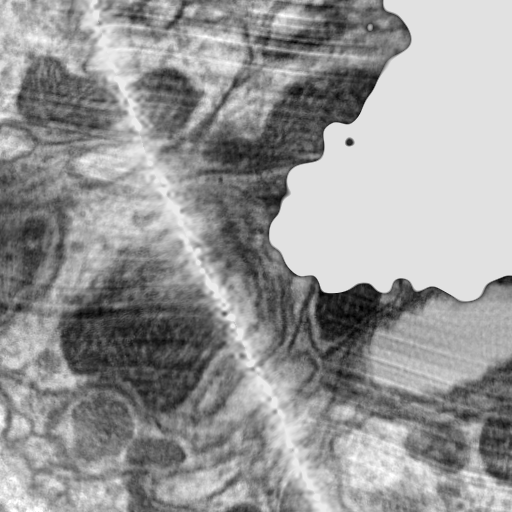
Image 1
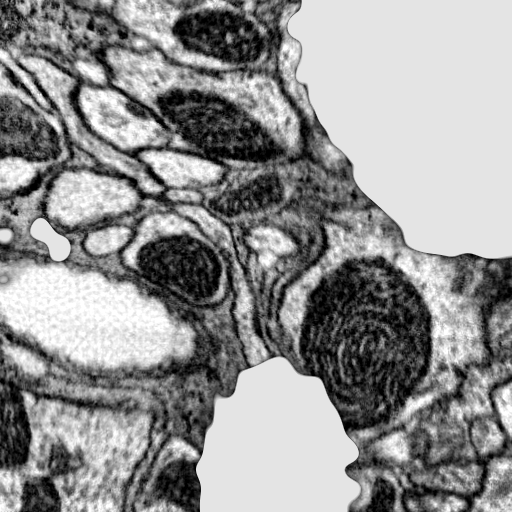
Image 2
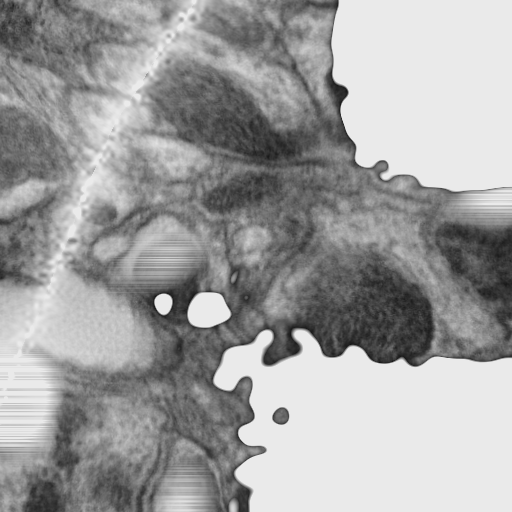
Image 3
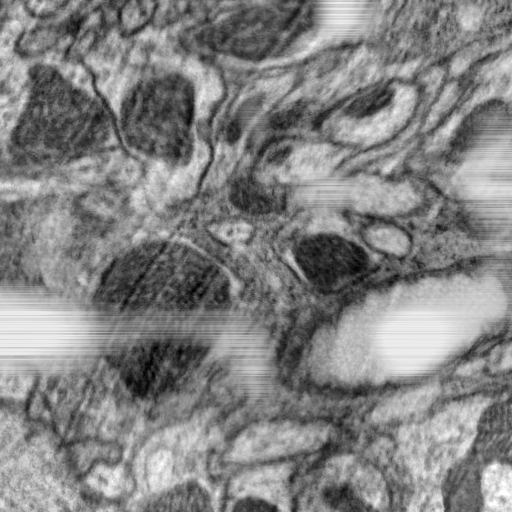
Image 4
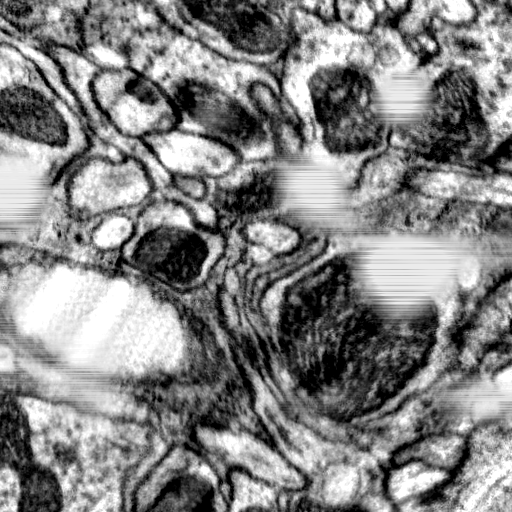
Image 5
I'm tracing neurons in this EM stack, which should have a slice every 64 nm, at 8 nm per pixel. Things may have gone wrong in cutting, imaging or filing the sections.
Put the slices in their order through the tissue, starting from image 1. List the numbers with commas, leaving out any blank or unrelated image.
1, 3, 2, 5, 4

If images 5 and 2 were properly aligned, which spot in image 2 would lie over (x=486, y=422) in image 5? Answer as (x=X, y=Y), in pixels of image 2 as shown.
(x=488, y=447)

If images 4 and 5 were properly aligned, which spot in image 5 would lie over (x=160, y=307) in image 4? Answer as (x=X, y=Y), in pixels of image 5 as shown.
(x=355, y=333)

